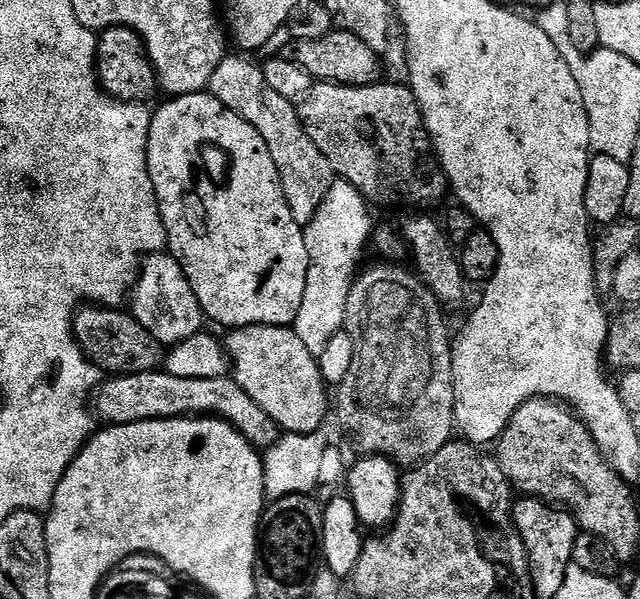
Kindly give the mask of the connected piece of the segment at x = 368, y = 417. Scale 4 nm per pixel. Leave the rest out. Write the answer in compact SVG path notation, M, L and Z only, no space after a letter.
M380 263L373 269L365 268L352 283L352 290L346 303L346 319L344 320L344 329L348 333L348 341L352 344L352 358L348 361L348 370L344 373L344 382L340 385L340 394L335 394L334 405L340 408L340 417L348 424L351 436L354 438L359 452L364 455L375 455L377 457L386 457L397 466L416 467L421 463L431 459L442 447L446 447L449 441L454 437L454 426L456 425L456 416L454 415L454 375L452 374L452 342L453 338L448 337L448 325L444 322L442 306L420 280L415 272L407 273L404 269L395 269L395 264Z

